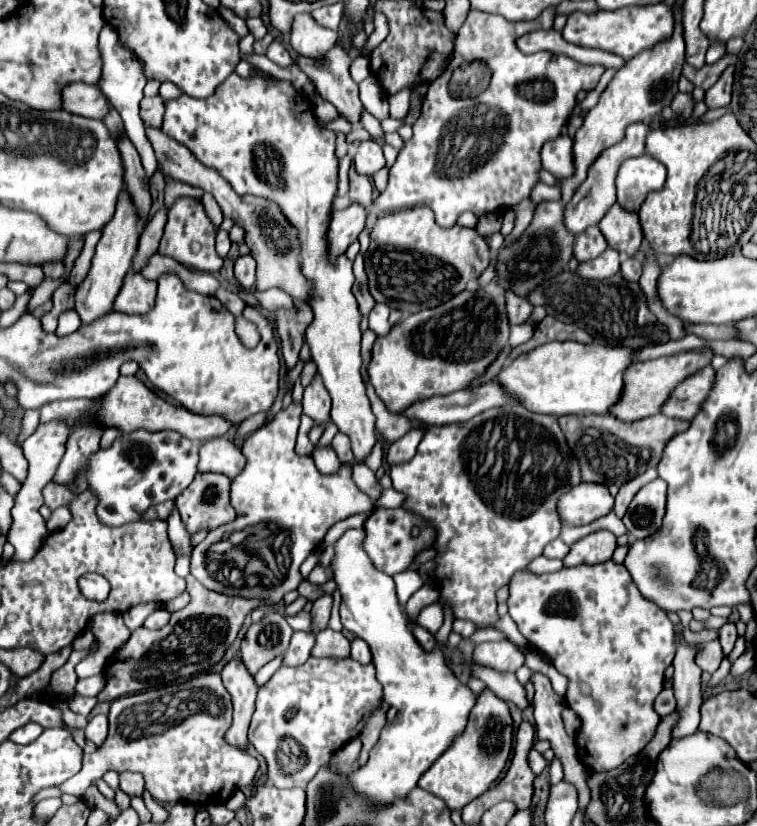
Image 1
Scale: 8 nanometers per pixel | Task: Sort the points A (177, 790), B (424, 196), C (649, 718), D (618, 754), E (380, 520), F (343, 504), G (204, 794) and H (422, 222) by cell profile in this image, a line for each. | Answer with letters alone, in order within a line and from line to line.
A G
B
C D
E
F
H

